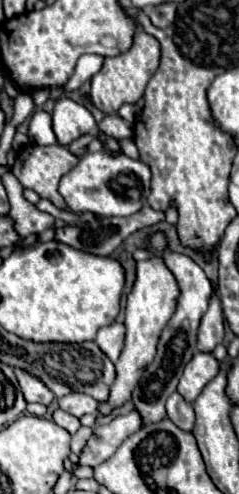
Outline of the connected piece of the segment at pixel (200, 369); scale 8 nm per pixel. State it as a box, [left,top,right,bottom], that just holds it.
[177,352,219,402]

